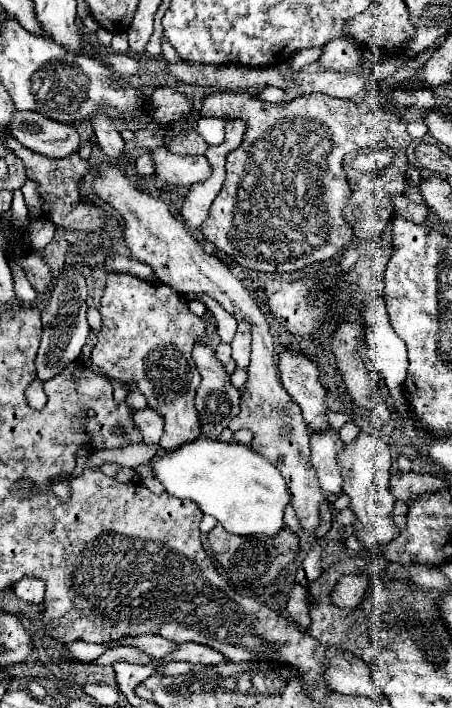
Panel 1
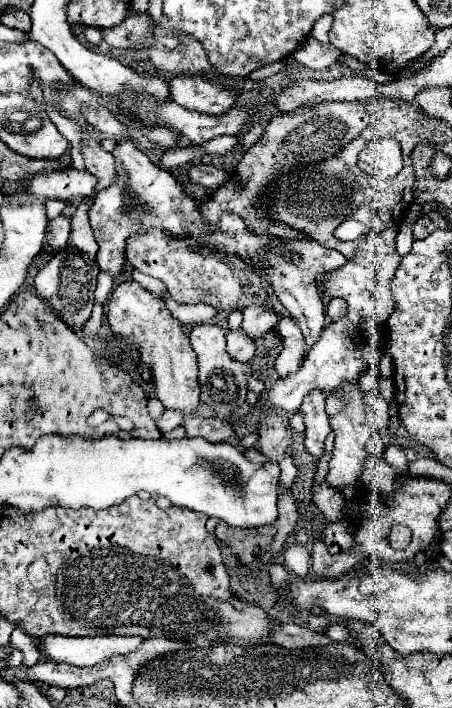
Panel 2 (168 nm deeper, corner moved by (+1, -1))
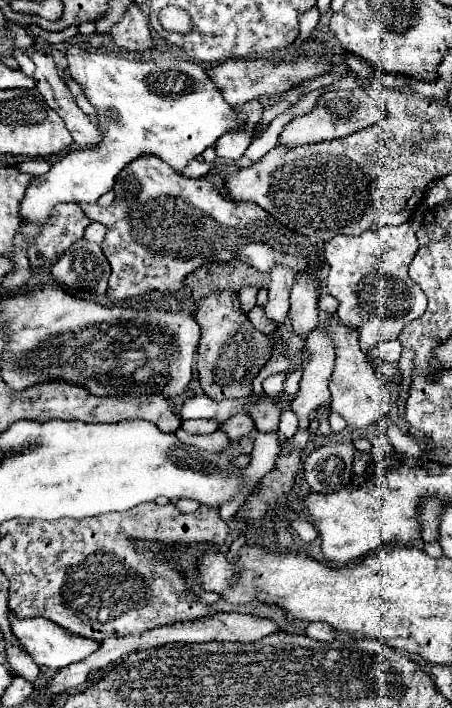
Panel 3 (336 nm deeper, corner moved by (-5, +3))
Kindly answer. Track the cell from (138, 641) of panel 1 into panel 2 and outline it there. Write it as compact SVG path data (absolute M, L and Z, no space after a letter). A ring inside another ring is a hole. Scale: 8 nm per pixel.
M44 636L34 640L36 648L52 662L66 662L72 666L94 666L112 656L132 652L140 642L144 642L140 636Z

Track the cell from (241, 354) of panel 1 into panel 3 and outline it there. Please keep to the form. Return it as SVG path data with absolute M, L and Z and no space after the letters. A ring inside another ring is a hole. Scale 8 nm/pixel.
M274 268L270 272L268 286L268 304L264 306L264 314L278 326L284 326L284 320L290 310L290 288L294 284L294 276L286 272L286 268Z

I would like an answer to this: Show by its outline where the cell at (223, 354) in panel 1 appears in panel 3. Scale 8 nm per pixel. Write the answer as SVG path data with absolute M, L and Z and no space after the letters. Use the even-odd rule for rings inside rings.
M256 306L256 308L252 308L252 310L248 312L248 320L250 320L250 324L252 324L258 332L262 332L262 334L268 336L268 338L272 338L272 334L278 330L278 328L274 328L272 320L266 320L266 316L262 316L262 308L260 308L260 306Z

